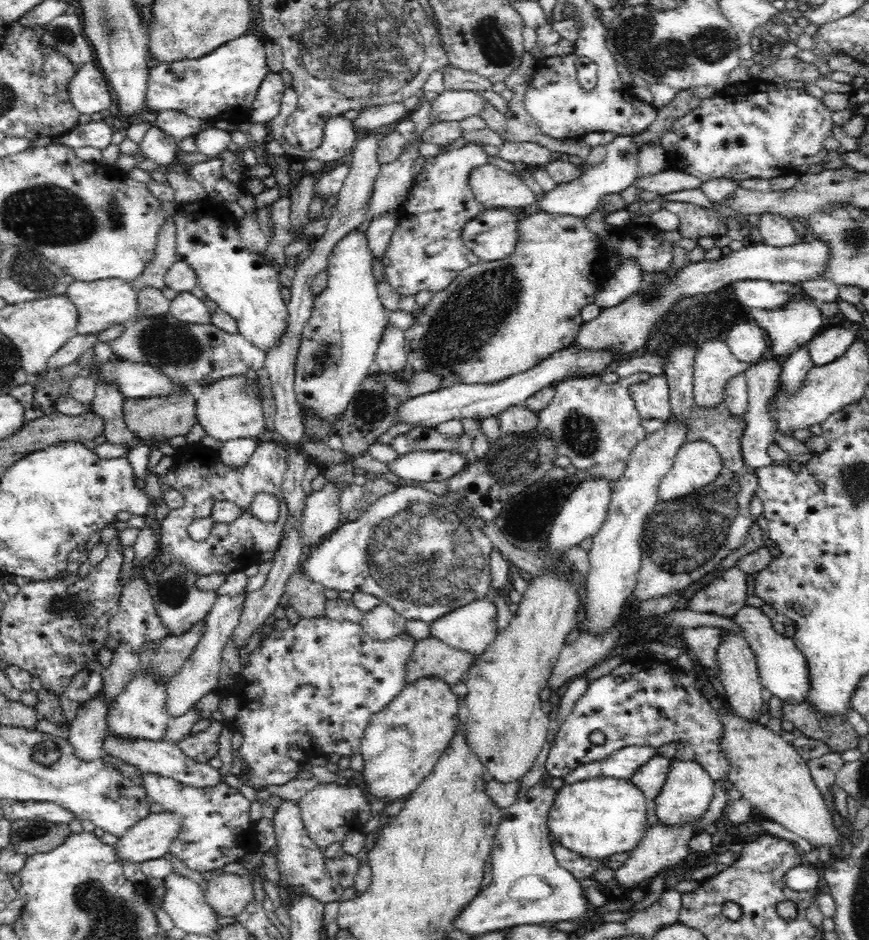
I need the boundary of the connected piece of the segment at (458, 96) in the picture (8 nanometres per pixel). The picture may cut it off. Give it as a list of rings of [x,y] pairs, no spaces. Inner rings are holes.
[[[444,90],[431,104],[431,118],[437,118],[440,121],[460,121],[469,116],[480,116],[482,108],[489,104],[477,91],[451,91]]]

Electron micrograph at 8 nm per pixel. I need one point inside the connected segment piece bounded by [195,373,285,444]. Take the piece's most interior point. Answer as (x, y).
(227, 409)

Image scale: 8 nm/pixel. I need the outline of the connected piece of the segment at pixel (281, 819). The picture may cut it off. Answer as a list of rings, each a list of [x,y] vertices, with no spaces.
[[[283,800],[283,803],[276,809],[273,827],[276,837],[275,846],[277,846],[276,868],[278,868],[277,881],[274,883],[278,888],[284,910],[292,907],[293,898],[291,897],[293,895],[304,895],[324,905],[340,901],[344,887],[334,881],[330,873],[326,871],[323,853],[304,829],[299,803]]]

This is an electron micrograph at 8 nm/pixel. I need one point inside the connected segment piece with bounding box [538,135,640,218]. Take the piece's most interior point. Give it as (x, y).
(580, 198)

